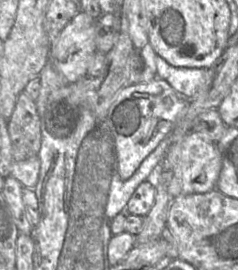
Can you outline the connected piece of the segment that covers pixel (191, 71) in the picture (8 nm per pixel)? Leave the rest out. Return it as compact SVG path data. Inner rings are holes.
M158 55L155 62L157 77L167 81L176 91L190 99L200 92L206 68L175 67Z

